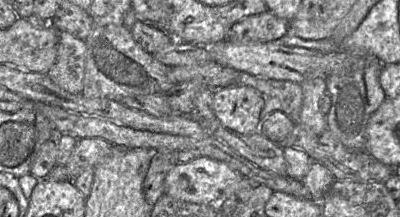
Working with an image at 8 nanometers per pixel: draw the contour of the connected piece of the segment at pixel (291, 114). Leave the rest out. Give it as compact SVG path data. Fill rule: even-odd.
M240 72L236 85L252 87L263 97L264 107L260 115L261 124L274 111L285 113L295 123L299 121L303 101L300 84L266 79Z

